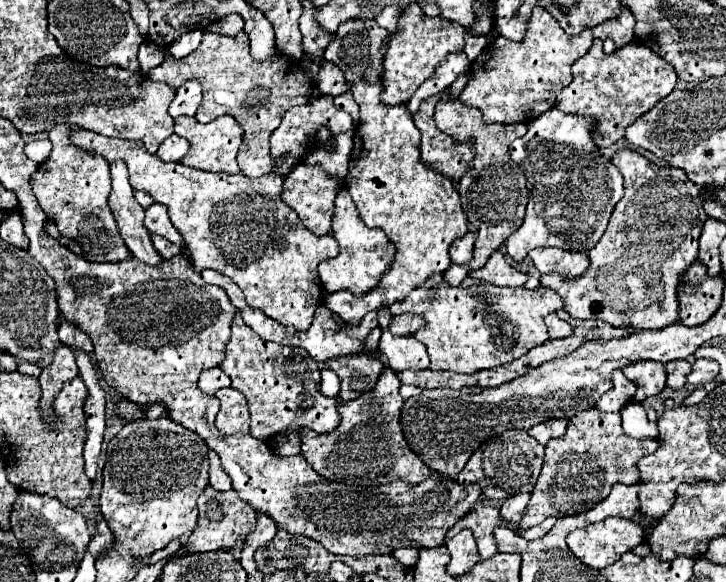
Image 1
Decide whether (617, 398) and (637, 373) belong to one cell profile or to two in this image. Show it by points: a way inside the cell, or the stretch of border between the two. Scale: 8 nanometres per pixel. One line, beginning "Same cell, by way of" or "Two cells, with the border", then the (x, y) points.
Two cells, with the border (622, 371), (623, 374), (625, 374), (626, 379), (633, 382), (633, 384), (635, 384), (635, 386), (637, 387), (637, 396)

